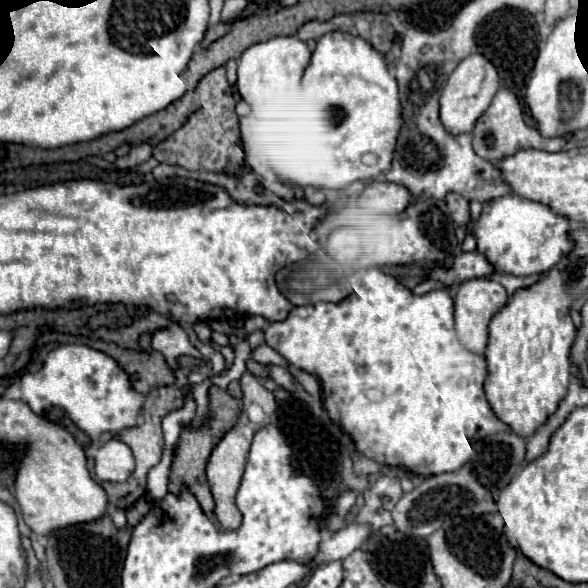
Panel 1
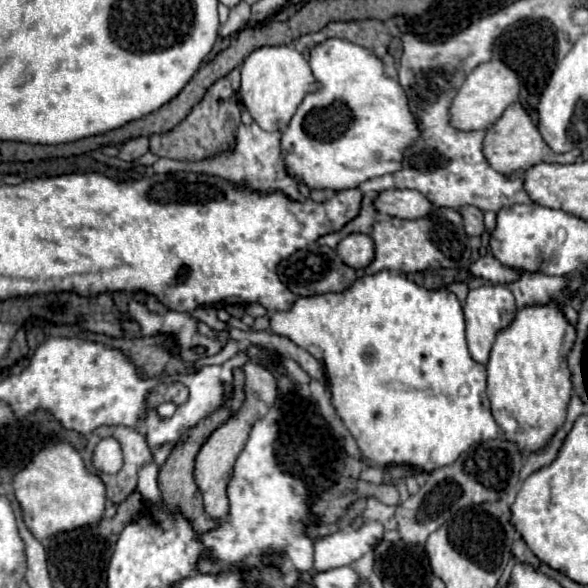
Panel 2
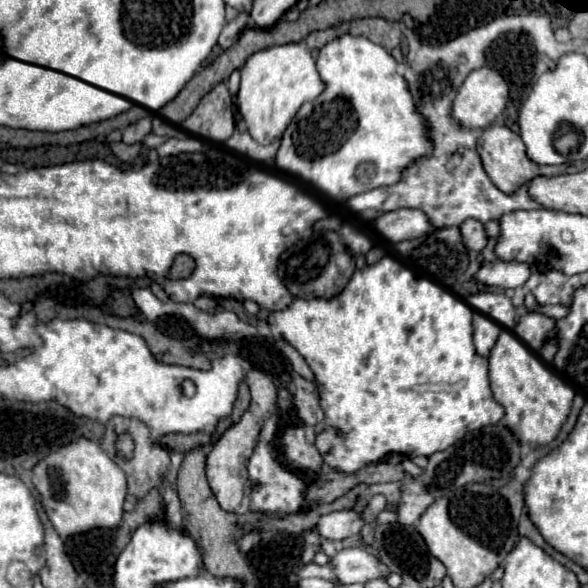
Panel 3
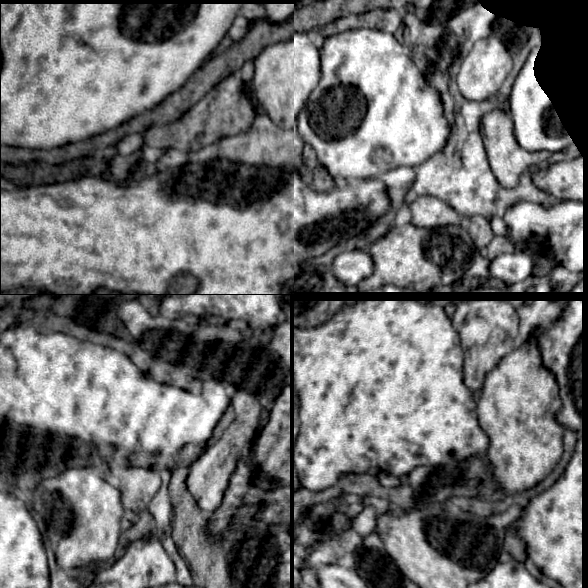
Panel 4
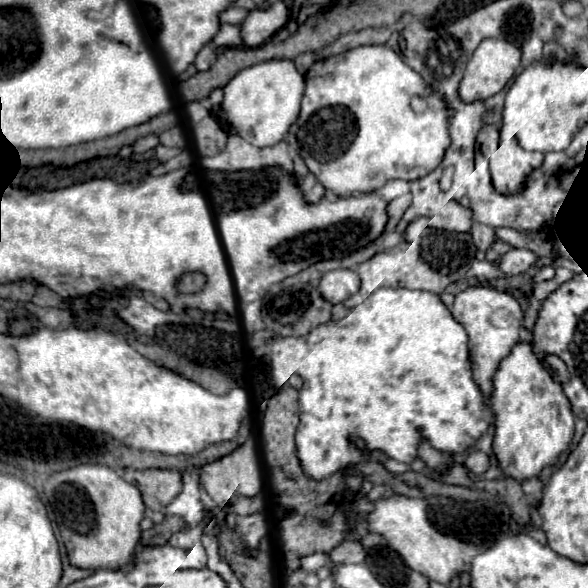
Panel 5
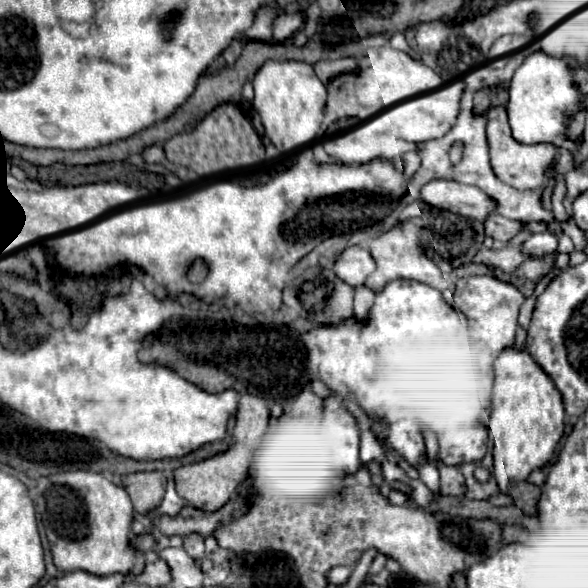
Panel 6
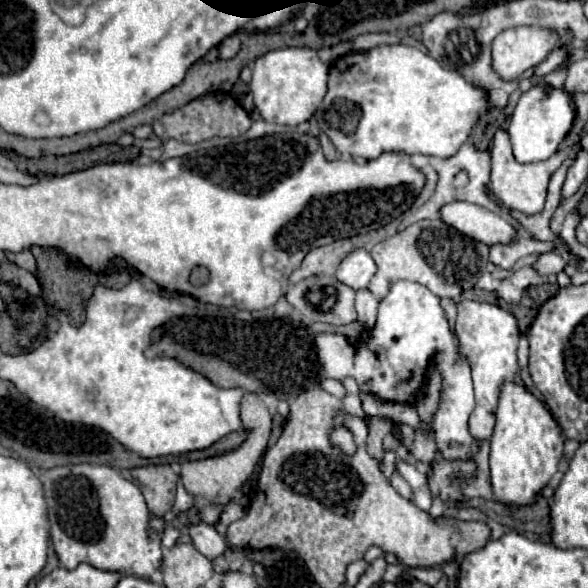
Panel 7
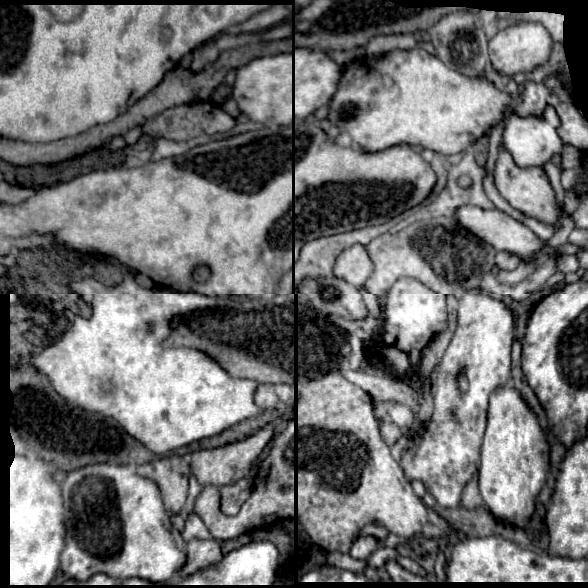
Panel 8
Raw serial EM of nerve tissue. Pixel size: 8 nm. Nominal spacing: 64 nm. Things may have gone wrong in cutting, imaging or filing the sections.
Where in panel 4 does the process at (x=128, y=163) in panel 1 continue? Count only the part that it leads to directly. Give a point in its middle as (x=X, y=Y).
(x=131, y=145)

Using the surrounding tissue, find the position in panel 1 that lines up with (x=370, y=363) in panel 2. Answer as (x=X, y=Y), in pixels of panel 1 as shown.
(x=365, y=376)

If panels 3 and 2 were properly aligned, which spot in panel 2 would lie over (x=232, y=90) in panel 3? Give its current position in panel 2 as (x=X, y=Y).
(x=236, y=85)

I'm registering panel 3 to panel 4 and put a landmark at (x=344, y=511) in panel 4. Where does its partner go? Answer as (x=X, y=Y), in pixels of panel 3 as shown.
(x=372, y=497)

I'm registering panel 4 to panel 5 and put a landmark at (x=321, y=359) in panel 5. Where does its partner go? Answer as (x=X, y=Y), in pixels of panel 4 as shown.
(x=324, y=369)

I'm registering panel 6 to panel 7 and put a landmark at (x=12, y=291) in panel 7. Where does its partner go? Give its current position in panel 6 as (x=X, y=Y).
(x=12, y=287)

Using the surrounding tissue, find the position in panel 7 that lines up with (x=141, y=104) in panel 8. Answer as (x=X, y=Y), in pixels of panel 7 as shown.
(x=156, y=100)

